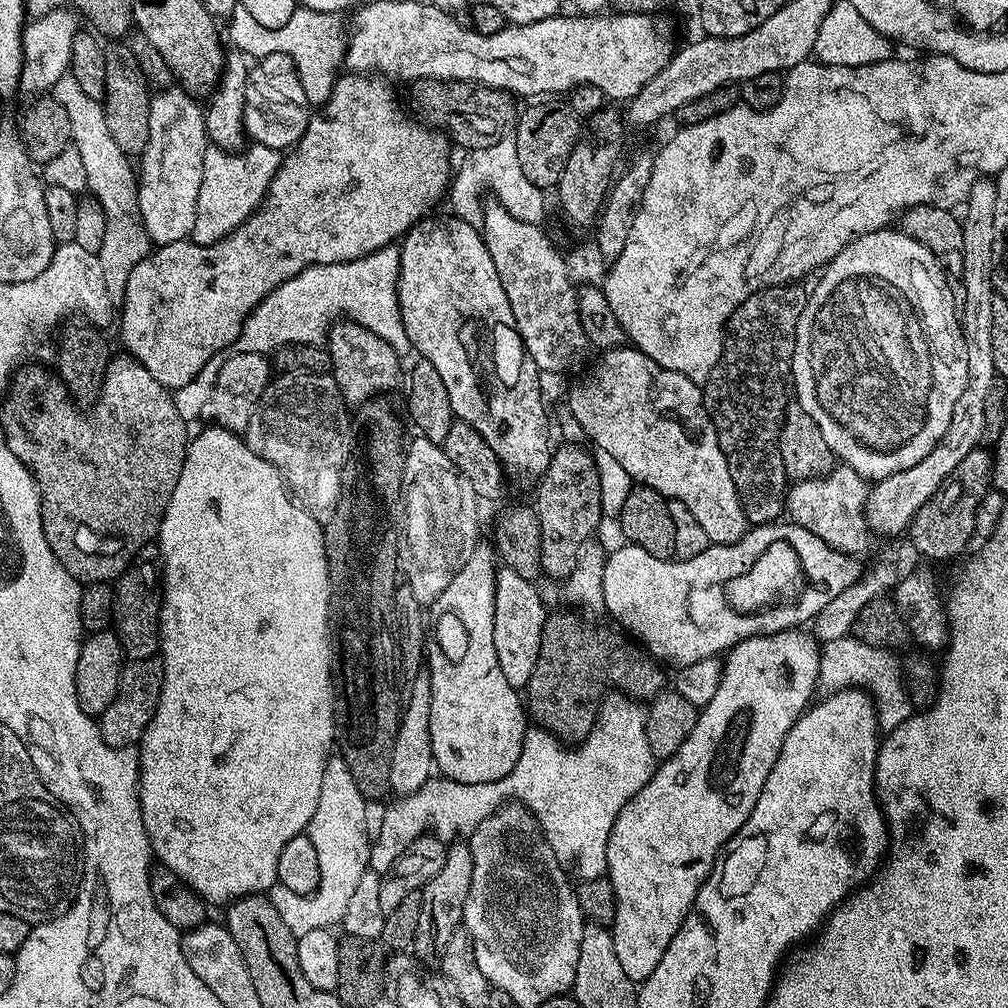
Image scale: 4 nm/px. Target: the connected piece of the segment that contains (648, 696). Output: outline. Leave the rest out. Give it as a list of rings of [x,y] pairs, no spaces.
[[[553,611],[544,624],[542,646],[538,650],[538,662],[530,674],[530,682],[526,689],[526,708],[531,719],[544,731],[551,732],[557,740],[579,742],[585,740],[590,734],[596,716],[600,712],[601,703],[609,690],[631,696],[637,702],[651,701],[652,697],[657,696],[665,687],[663,672],[665,669],[649,656],[643,647],[637,646],[619,631],[611,632],[606,625],[595,624],[594,621],[579,616],[576,613],[579,611],[568,611],[572,612]]]

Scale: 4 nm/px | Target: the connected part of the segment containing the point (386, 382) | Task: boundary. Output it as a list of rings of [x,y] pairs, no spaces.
[[[337,322],[328,329],[326,347],[332,355],[331,376],[335,378],[340,393],[344,396],[344,403],[349,406],[359,406],[373,398],[383,397],[391,388],[401,387],[402,372],[400,376],[399,364],[401,357],[397,355],[396,349],[387,344],[380,336],[375,336],[369,328],[363,328],[360,324],[351,322]]]

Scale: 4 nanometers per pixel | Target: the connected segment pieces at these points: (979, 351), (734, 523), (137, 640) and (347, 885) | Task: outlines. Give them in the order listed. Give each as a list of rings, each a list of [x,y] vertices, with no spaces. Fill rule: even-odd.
[[[993,179],[976,180],[971,194],[964,204],[963,226],[963,285],[966,291],[965,305],[960,309],[960,329],[963,331],[963,342],[966,345],[966,370],[968,381],[962,398],[954,404],[954,414],[946,434],[936,443],[934,450],[922,458],[910,470],[898,470],[886,478],[875,481],[869,487],[868,501],[864,504],[864,519],[869,529],[880,536],[896,536],[907,533],[908,524],[930,502],[930,498],[958,470],[958,462],[970,454],[970,450],[981,447],[986,430],[986,394],[997,383],[994,370],[994,353],[991,349],[991,331],[993,330],[993,298],[996,295],[992,274],[995,271],[996,220],[998,221],[999,204],[997,188]]]
[[[635,346],[609,348],[601,356],[604,357],[581,380],[573,382],[572,389],[568,392],[567,415],[577,420],[583,435],[588,438],[590,436],[598,444],[599,451],[610,454],[622,466],[622,469],[626,470],[633,482],[650,486],[654,490],[661,492],[663,496],[667,496],[669,500],[682,501],[686,506],[686,510],[690,510],[690,514],[694,514],[694,519],[702,526],[702,530],[706,530],[706,538],[709,545],[736,544],[739,542],[744,537],[744,533],[748,531],[750,525],[746,514],[742,510],[742,502],[736,493],[734,478],[730,478],[730,466],[720,449],[718,434],[714,430],[714,422],[710,418],[707,408],[704,407],[703,387],[695,384],[690,378],[686,378],[686,374],[678,374],[678,370],[666,370],[666,366],[658,366],[658,362],[654,362],[654,358],[650,358]]]
[[[155,543],[140,549],[139,558],[129,564],[128,569],[117,576],[112,593],[112,628],[128,660],[141,660],[157,655],[160,651],[160,606],[162,603],[162,568],[156,559]]]
[[[338,754],[329,756],[326,770],[322,774],[322,794],[318,794],[318,810],[314,810],[314,818],[310,818],[306,829],[306,834],[316,842],[316,846],[320,850],[320,874],[322,877],[320,887],[311,896],[303,896],[302,894],[294,894],[294,890],[286,890],[286,886],[277,883],[270,892],[272,905],[276,907],[278,914],[282,914],[282,922],[286,922],[286,926],[290,926],[290,930],[296,937],[306,934],[306,930],[314,930],[332,922],[328,920],[343,921],[346,905],[350,903],[350,898],[353,896],[362,874],[369,871],[370,832],[368,836],[367,807],[369,808],[369,805],[358,790],[358,786],[354,786],[354,777],[350,775],[350,770],[344,759]]]

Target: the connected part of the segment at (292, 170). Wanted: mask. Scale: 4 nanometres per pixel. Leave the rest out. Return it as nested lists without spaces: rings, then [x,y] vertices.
[[[368,74],[341,75],[333,86],[329,100],[311,113],[308,129],[302,134],[300,141],[281,159],[280,168],[270,182],[264,203],[247,220],[239,223],[229,236],[223,236],[213,244],[196,244],[191,238],[161,244],[134,266],[122,297],[124,305],[120,308],[120,340],[124,343],[123,351],[142,366],[146,366],[146,370],[150,370],[150,374],[154,374],[154,378],[158,378],[164,388],[175,390],[186,386],[186,382],[193,380],[198,370],[206,366],[206,362],[217,359],[225,350],[231,349],[240,337],[240,331],[249,314],[259,307],[260,301],[279,284],[285,284],[298,273],[305,272],[311,264],[344,264],[348,260],[369,256],[380,248],[395,245],[419,220],[425,219],[433,211],[431,208],[440,199],[445,199],[454,176],[454,164],[448,161],[450,141],[443,132],[430,128],[427,124],[413,122],[409,113],[402,107],[401,101],[400,104],[396,101],[396,92],[391,87],[395,88],[387,79],[373,78]]]

